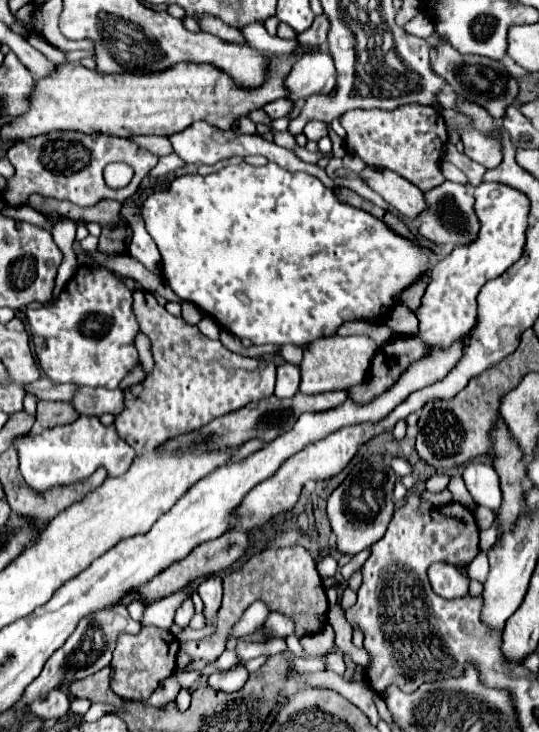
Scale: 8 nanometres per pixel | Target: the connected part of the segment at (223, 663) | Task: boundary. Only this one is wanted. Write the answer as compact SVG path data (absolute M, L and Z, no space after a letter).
M224 651L224 653L214 662L209 663L205 667L200 667L198 663L194 663L192 668L199 672L200 677L206 675L209 676L216 670L228 670L232 666L236 665L239 662L239 659L235 651Z

